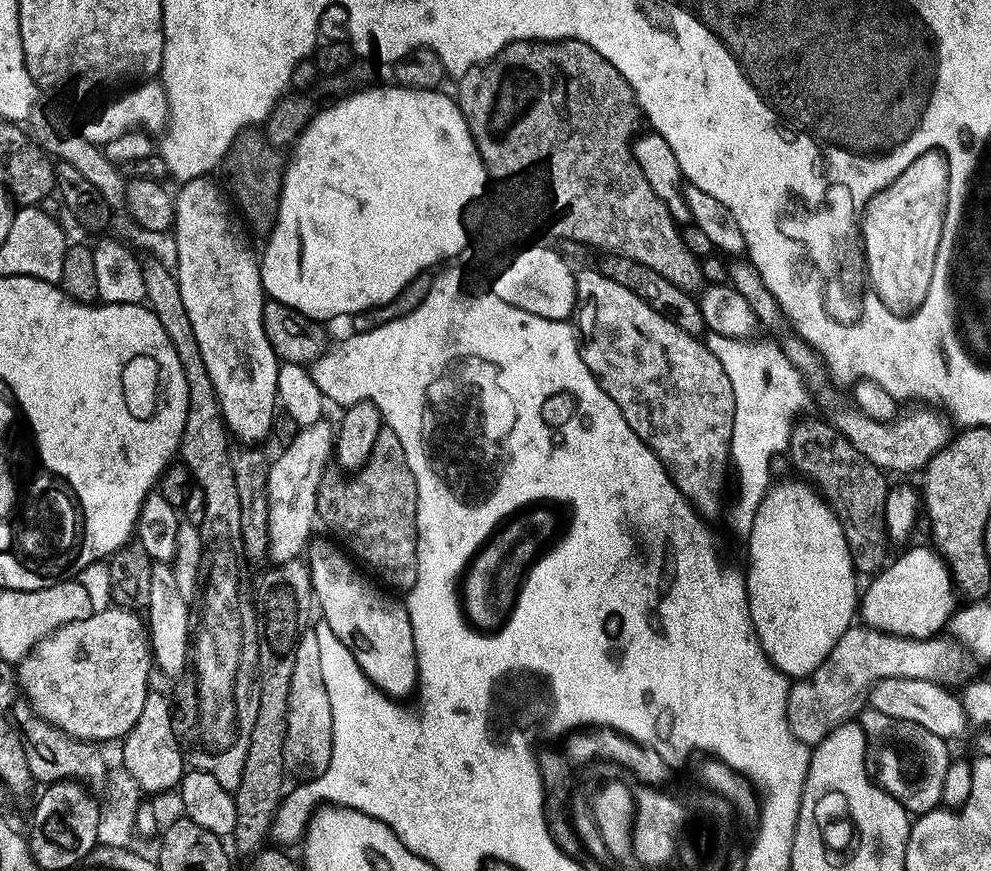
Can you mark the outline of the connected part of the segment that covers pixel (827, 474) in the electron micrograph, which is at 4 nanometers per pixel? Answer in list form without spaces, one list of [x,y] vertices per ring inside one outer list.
[[[824,432],[828,440],[820,440],[820,448],[828,444],[828,452],[824,456],[808,456],[808,452],[796,452],[796,459],[791,462],[801,477],[807,478],[818,489],[821,496],[832,507],[832,513],[838,518],[846,538],[847,548],[851,552],[852,564],[865,576],[877,574],[887,563],[886,546],[888,546],[885,530],[884,511],[887,494],[890,489],[885,469],[879,468],[866,454],[856,451],[856,447],[842,436],[832,444],[832,434]]]

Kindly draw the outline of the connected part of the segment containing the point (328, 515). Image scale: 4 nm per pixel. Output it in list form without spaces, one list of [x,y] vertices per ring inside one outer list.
[[[387,426],[381,427],[378,438],[374,442],[374,450],[370,454],[370,458],[355,474],[347,476],[335,471],[329,470],[325,472],[324,478],[320,483],[320,490],[316,499],[317,517],[322,521],[322,524],[325,524],[337,536],[335,539],[361,565],[363,565],[362,563],[369,564],[385,580],[383,583],[389,589],[412,589],[417,584],[416,579],[418,578],[418,554],[416,553],[418,490],[416,489],[414,474],[406,462],[406,454],[402,450],[402,442],[398,442],[398,434],[391,432]]]

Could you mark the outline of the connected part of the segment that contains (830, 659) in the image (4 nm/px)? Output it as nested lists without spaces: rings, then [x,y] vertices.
[[[867,626],[848,628],[842,638],[830,650],[830,654],[816,667],[811,676],[799,677],[788,689],[788,725],[794,738],[809,746],[815,746],[838,726],[855,721],[869,703],[869,692],[880,679],[918,678],[932,680],[936,684],[951,685],[956,680],[965,681],[966,666],[970,661],[967,648],[947,635],[931,636],[928,640],[911,640],[905,636],[895,636],[879,632]]]

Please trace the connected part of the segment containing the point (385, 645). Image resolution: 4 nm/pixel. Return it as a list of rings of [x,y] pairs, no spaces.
[[[335,543],[315,544],[307,549],[306,563],[310,570],[312,594],[318,605],[318,612],[320,608],[321,614],[324,615],[321,616],[323,623],[328,624],[330,630],[334,630],[336,637],[344,643],[344,647],[351,650],[358,666],[376,688],[380,688],[386,694],[392,695],[393,692],[396,696],[408,696],[411,692],[413,695],[418,688],[418,669],[411,611],[403,603],[400,605],[394,597],[387,596],[392,594],[385,591],[383,587],[375,588],[362,573],[356,572],[357,565]]]

